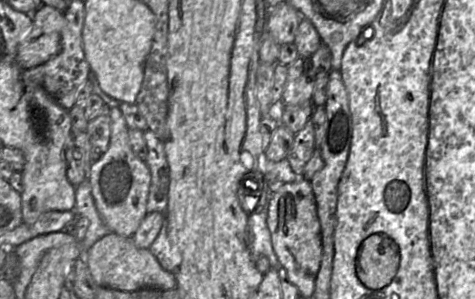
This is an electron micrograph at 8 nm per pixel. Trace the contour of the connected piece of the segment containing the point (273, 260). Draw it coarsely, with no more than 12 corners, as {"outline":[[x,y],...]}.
{"outline":[[268,200],[263,210],[248,216],[250,248],[255,259],[268,258],[283,269],[267,226]]}

